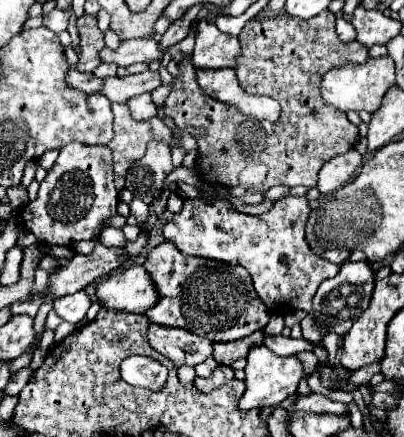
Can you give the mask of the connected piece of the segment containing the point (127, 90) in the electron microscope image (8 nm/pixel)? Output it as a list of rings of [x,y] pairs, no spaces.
[[[146,70],[146,72],[134,74],[134,76],[106,78],[100,92],[104,92],[104,96],[108,96],[110,102],[126,102],[128,98],[132,98],[136,94],[156,90],[160,84],[162,84],[160,74],[152,72],[152,70]]]

